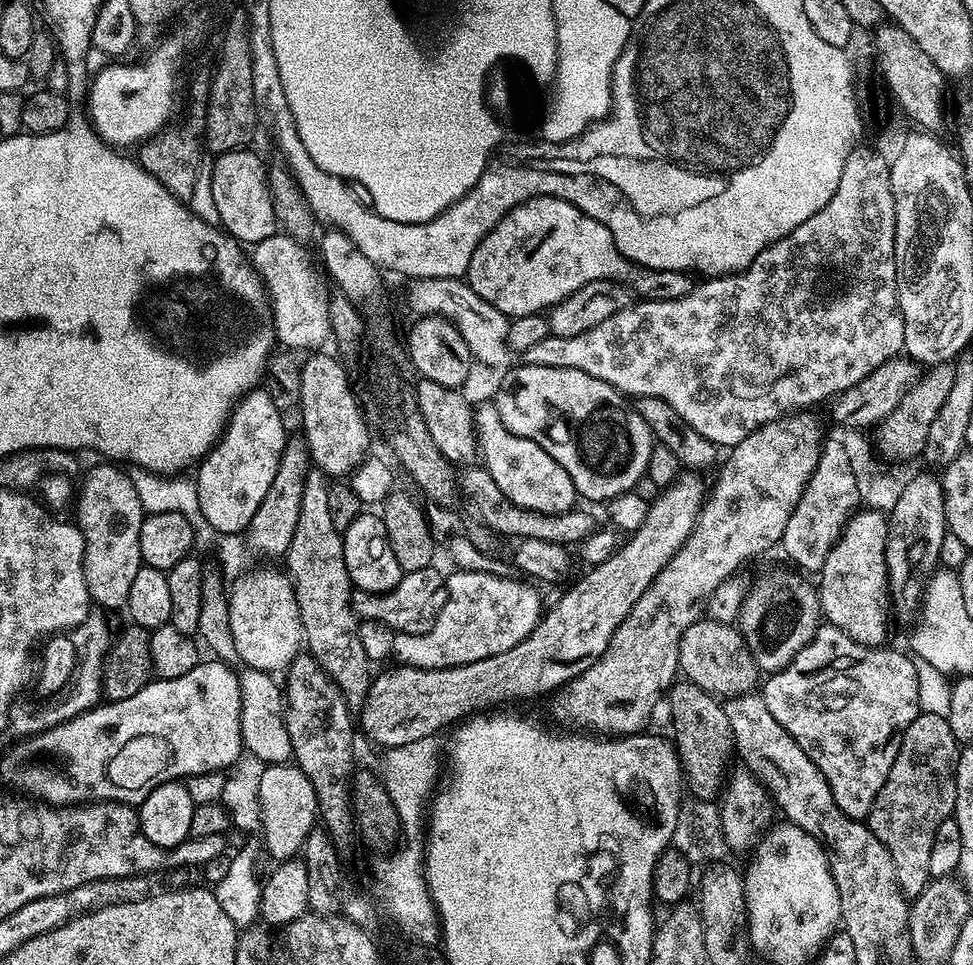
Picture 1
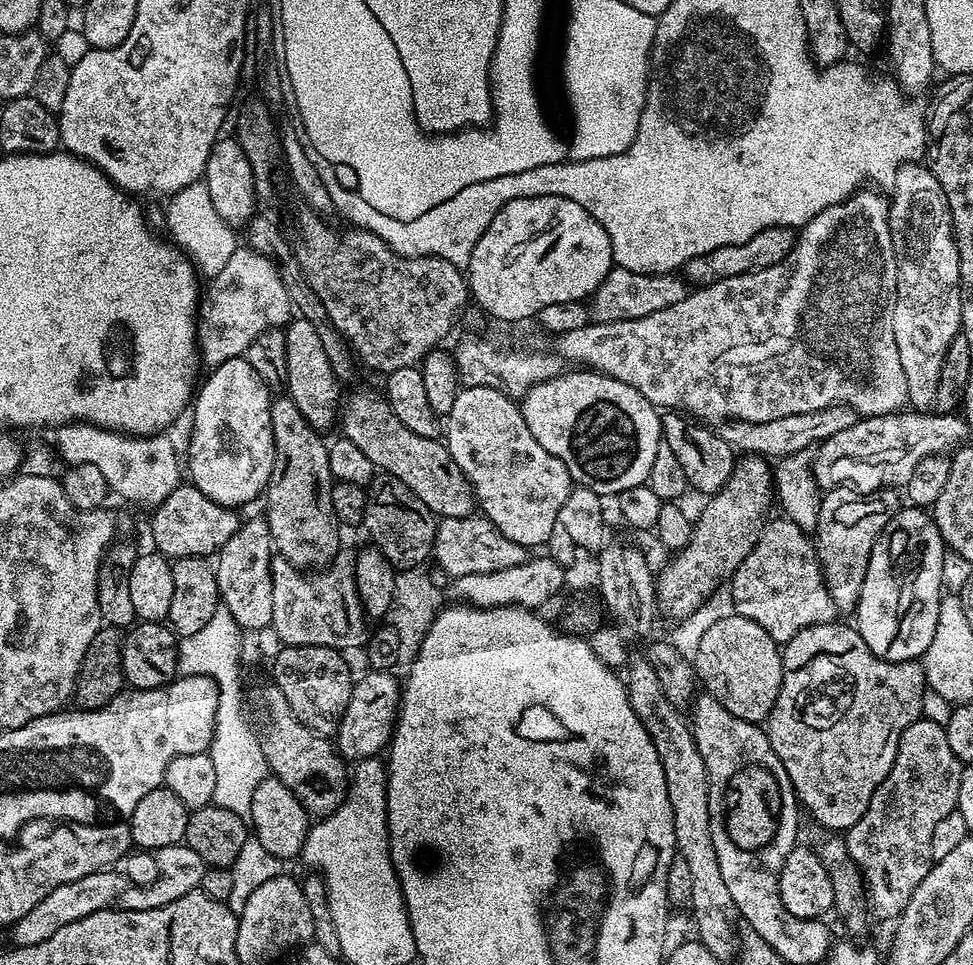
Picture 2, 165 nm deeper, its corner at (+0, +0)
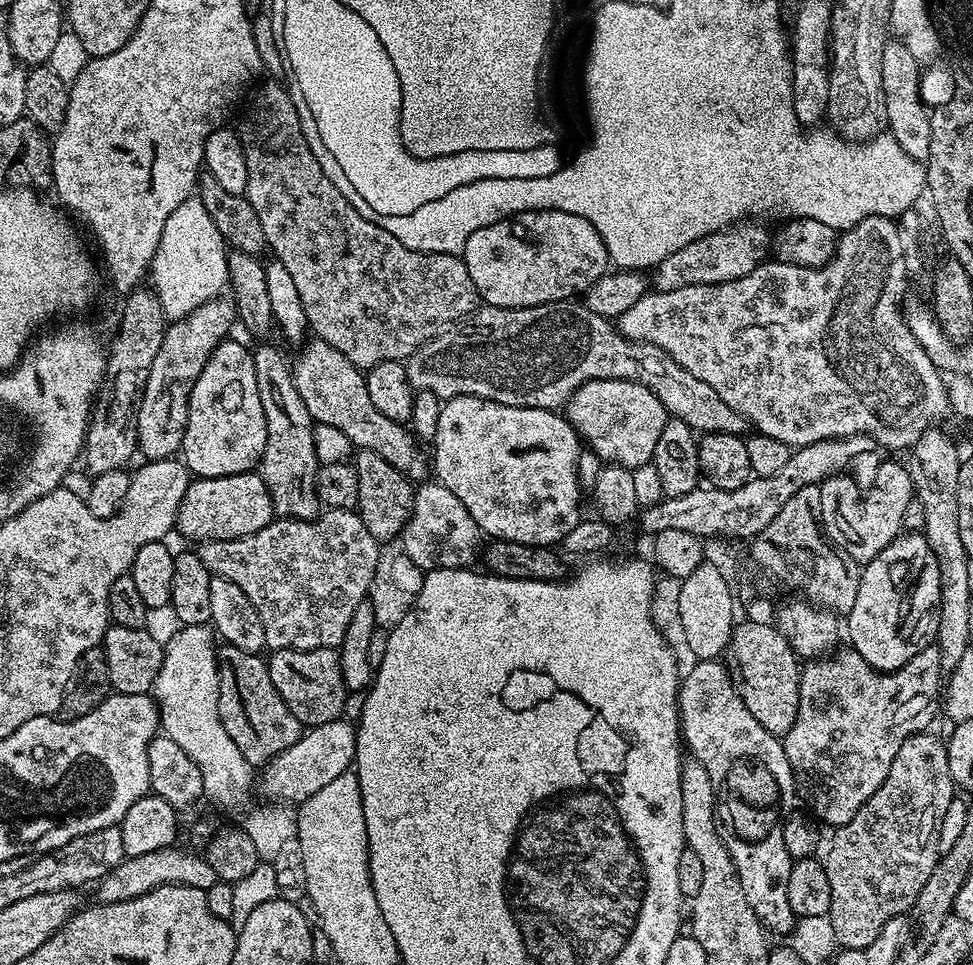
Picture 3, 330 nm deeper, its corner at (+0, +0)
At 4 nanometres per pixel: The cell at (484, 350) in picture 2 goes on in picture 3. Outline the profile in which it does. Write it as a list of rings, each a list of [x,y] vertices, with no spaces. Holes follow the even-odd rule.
[[[559,300],[556,304],[543,304],[542,306],[530,306],[529,308],[477,307],[472,315],[466,316],[462,320],[457,320],[455,324],[445,328],[443,332],[438,333],[434,339],[427,340],[417,352],[412,353],[412,355],[408,357],[406,367],[408,370],[408,381],[412,383],[413,389],[430,390],[435,396],[439,396],[441,401],[453,400],[456,396],[477,396],[478,398],[493,400],[502,406],[560,410],[567,405],[571,396],[586,382],[590,382],[591,380],[629,380],[635,384],[646,386],[646,390],[650,390],[650,394],[654,394],[654,398],[658,398],[658,402],[662,402],[662,406],[668,412],[671,419],[686,422],[697,433],[711,434],[713,432],[721,432],[722,434],[734,434],[735,436],[743,437],[750,428],[747,418],[742,414],[738,414],[738,410],[726,406],[726,402],[722,402],[722,398],[718,398],[718,394],[714,394],[714,390],[710,390],[710,386],[706,382],[702,382],[702,378],[694,378],[694,374],[690,374],[686,369],[680,368],[678,364],[671,360],[669,356],[666,356],[664,351],[658,346],[647,344],[641,340],[627,340],[626,337],[620,333],[619,327],[617,327],[613,321],[602,318],[598,314],[594,314],[582,302]]]

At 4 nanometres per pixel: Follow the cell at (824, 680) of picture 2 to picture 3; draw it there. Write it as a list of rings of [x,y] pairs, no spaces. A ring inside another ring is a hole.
[[[935,646],[914,654],[910,662],[892,672],[879,672],[855,648],[844,647],[803,665],[797,717],[782,736],[784,753],[792,767],[792,775],[796,777],[799,795],[812,807],[811,815],[816,820],[825,820],[831,826],[850,822],[850,818],[854,818],[854,814],[858,814],[858,810],[862,810],[864,803],[872,797],[874,790],[886,782],[890,762],[894,762],[894,754],[898,754],[898,746],[902,746],[906,738],[933,727],[942,704],[942,677],[945,675],[940,652]]]

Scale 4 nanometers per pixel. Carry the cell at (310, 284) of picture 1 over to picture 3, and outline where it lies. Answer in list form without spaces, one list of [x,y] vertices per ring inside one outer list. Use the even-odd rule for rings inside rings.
[[[224,299],[206,301],[188,316],[167,325],[162,346],[150,367],[150,376],[146,379],[136,414],[136,443],[139,455],[144,455],[145,461],[166,460],[181,451],[186,434],[188,395],[192,392],[192,383],[196,381],[198,374],[202,374],[213,350],[231,333],[228,331],[237,319],[233,301]]]

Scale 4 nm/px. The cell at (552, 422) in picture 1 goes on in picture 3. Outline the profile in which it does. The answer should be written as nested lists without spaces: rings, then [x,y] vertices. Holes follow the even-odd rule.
[[[591,380],[583,384],[568,400],[566,419],[581,441],[605,465],[617,464],[620,467],[633,469],[651,461],[654,446],[658,446],[658,434],[662,434],[664,424],[670,417],[662,402],[658,402],[658,398],[654,398],[654,394],[646,390],[646,386],[629,380]]]

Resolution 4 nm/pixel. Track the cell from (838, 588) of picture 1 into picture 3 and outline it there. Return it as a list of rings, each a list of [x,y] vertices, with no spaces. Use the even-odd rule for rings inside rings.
[[[884,462],[877,472],[877,477],[868,488],[863,489],[856,484],[848,474],[831,476],[819,485],[820,503],[818,505],[818,519],[824,529],[824,535],[849,561],[857,560],[860,566],[868,564],[886,546],[890,546],[892,539],[901,535],[903,514],[906,506],[914,501],[912,479],[907,467],[903,463],[890,464]]]

